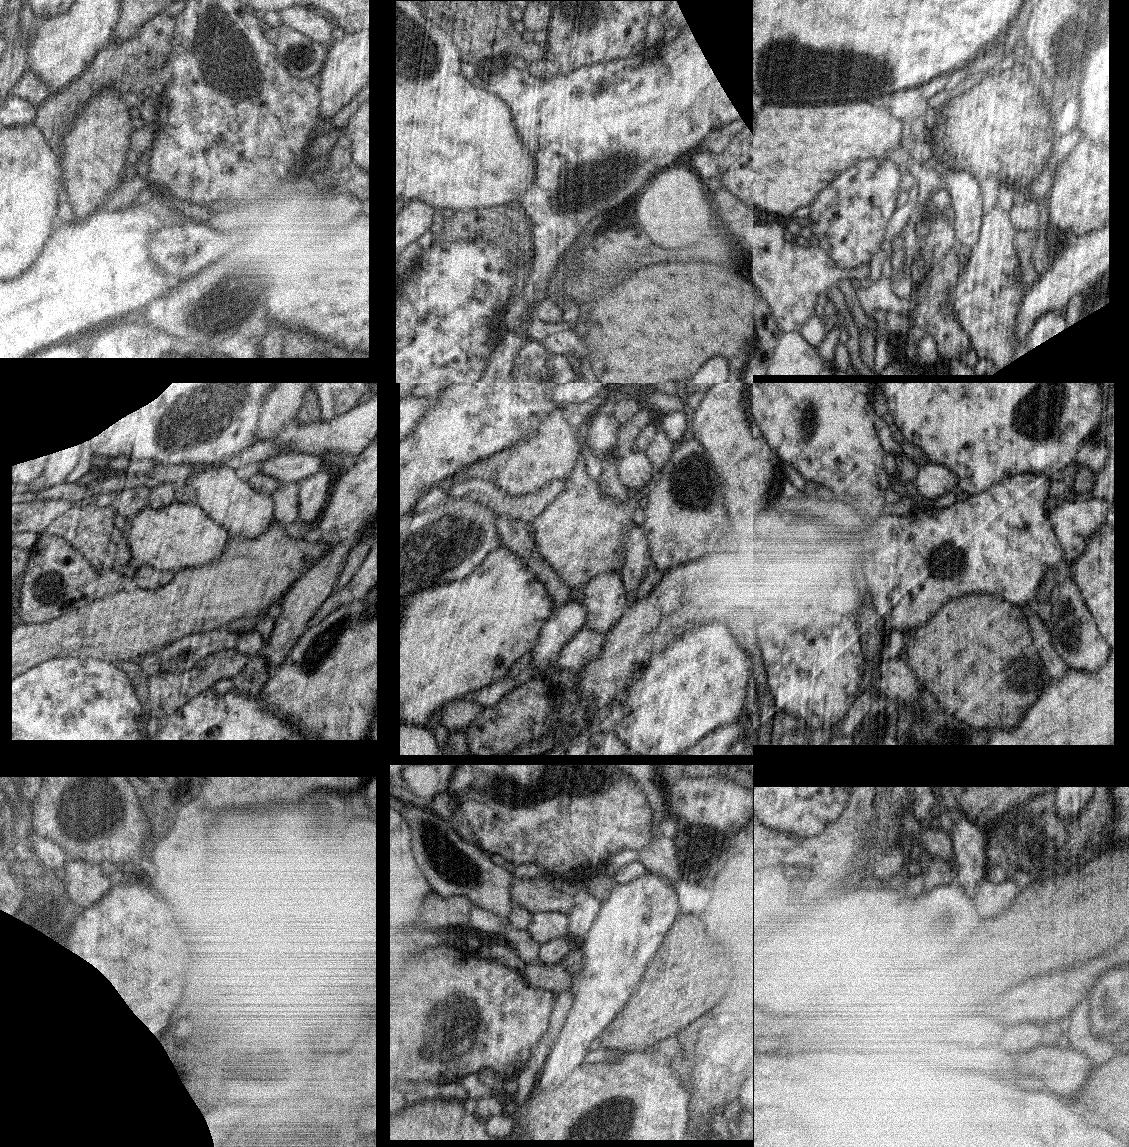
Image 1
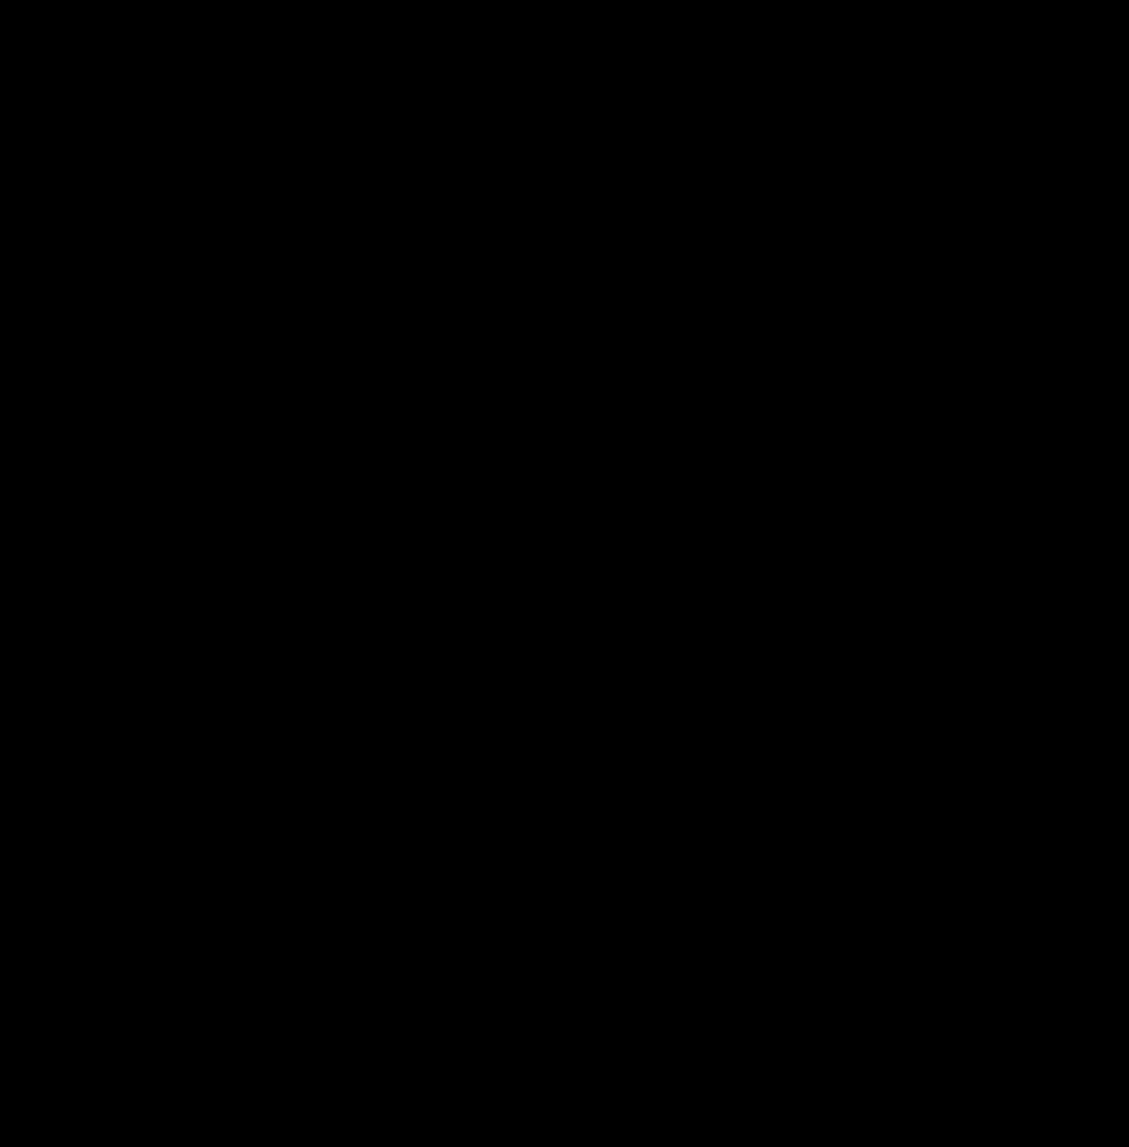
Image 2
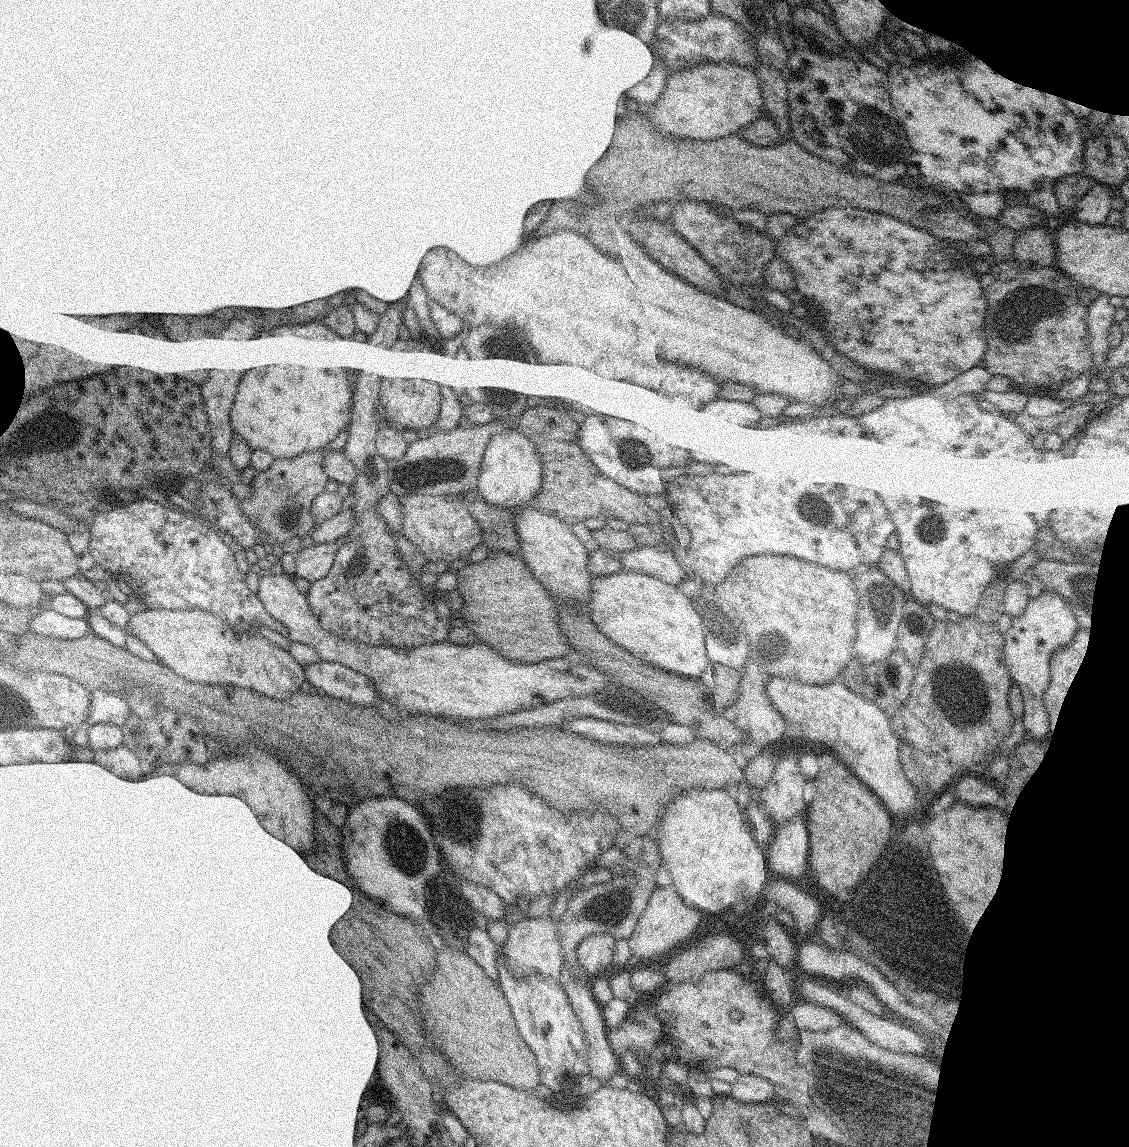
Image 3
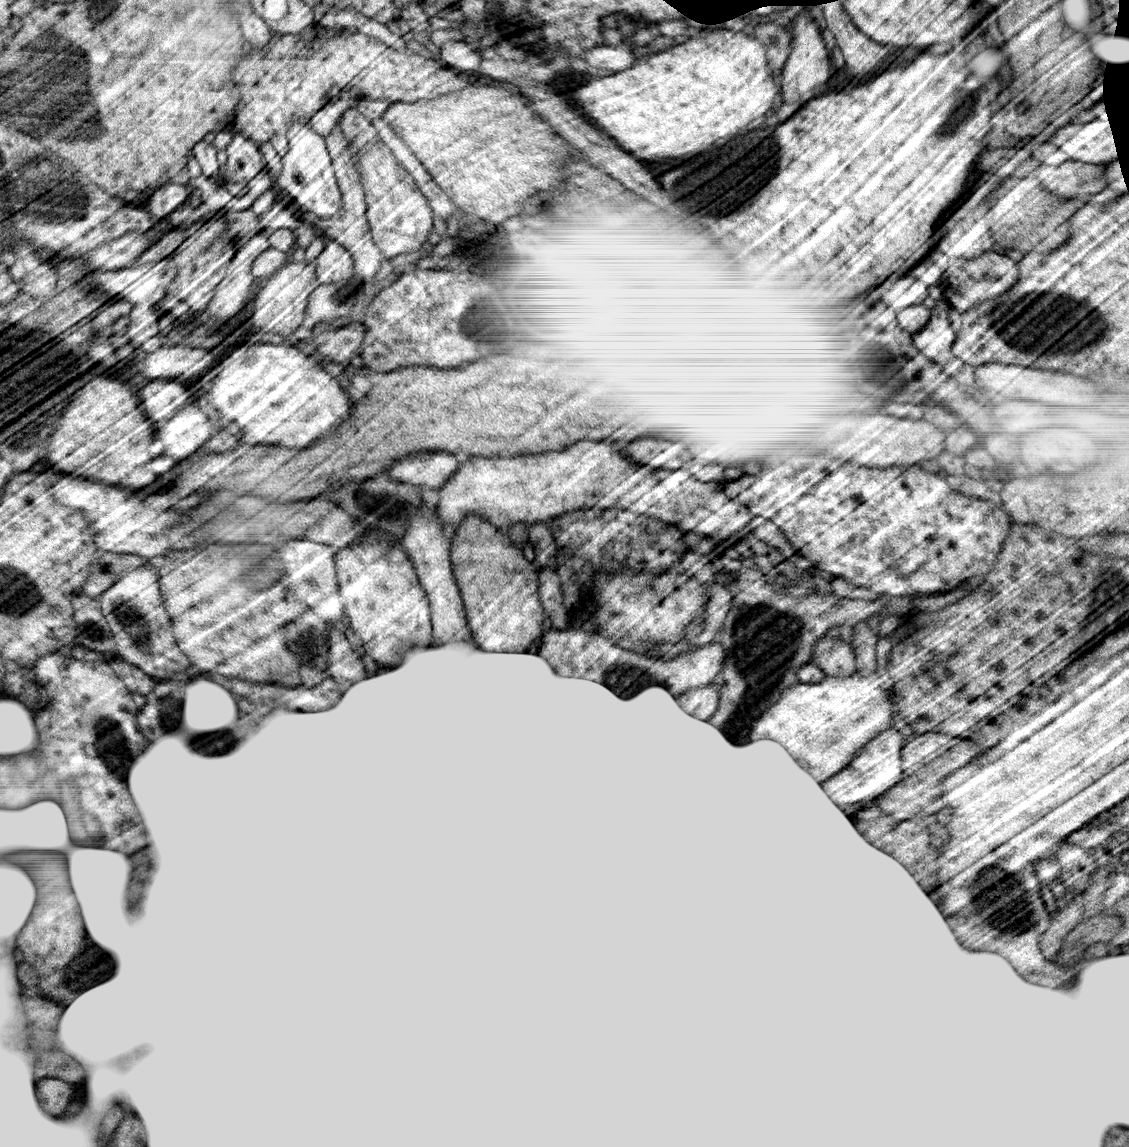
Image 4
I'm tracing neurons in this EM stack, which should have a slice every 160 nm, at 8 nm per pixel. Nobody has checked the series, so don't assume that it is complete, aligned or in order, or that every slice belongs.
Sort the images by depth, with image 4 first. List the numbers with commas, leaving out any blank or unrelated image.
4, 3, 1

